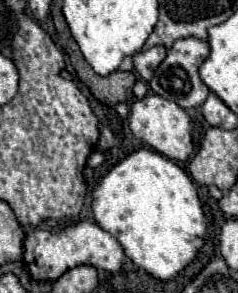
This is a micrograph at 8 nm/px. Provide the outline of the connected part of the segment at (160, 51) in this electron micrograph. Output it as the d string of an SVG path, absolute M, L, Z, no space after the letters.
M155 46L155 48L149 48L147 52L135 54L135 56L133 56L133 64L135 64L137 74L139 74L145 82L149 82L151 76L153 76L153 72L155 72L155 68L163 62L165 54L167 54L167 50L165 50L163 46Z

